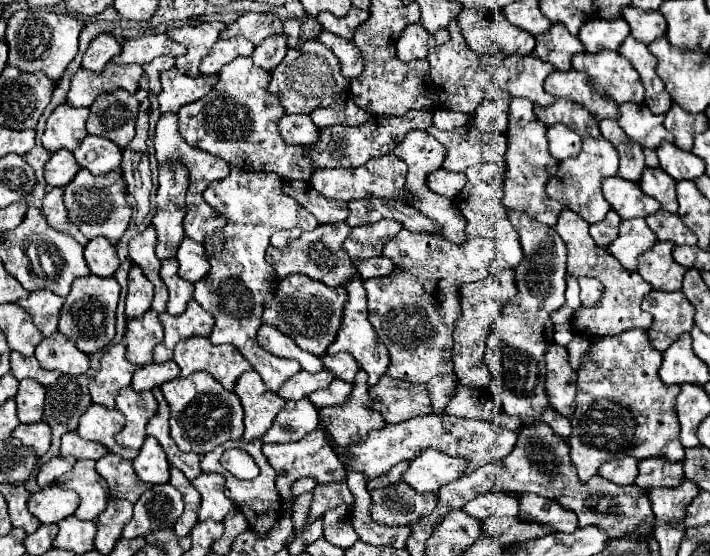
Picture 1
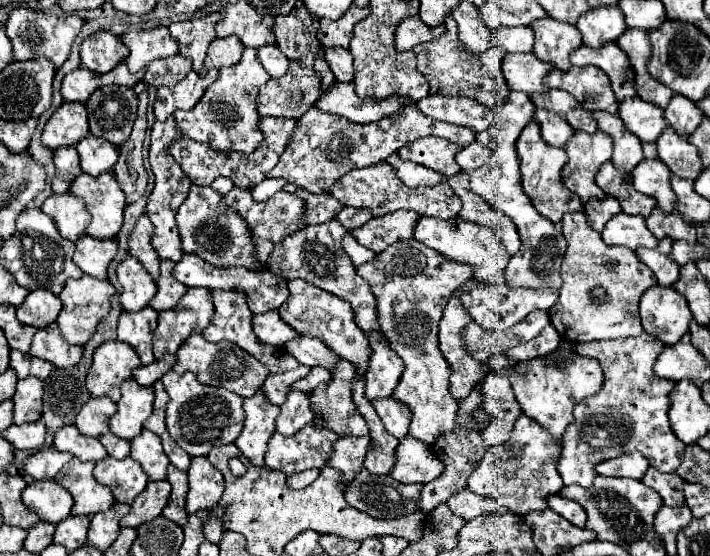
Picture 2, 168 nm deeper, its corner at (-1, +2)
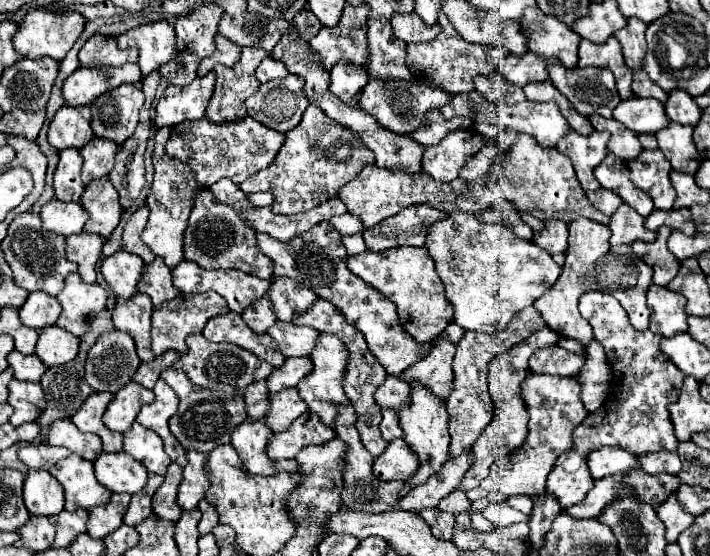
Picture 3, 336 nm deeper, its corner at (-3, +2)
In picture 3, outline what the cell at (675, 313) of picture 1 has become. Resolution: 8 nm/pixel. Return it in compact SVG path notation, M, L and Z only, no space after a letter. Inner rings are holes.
M650 284L648 292L648 308L650 308L650 330L658 332L662 336L672 336L676 332L686 332L686 302L682 294L670 292L668 288L660 288L656 284Z

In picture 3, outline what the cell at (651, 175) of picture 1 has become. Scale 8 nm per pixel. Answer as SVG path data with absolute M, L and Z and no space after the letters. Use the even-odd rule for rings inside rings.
M660 148L642 150L638 158L628 160L628 168L630 168L632 184L644 190L654 200L656 208L660 210L672 208L676 198L676 192L670 182L672 166Z

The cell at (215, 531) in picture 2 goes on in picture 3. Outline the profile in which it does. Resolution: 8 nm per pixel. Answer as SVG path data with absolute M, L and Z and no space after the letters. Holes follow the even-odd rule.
M202 498L202 500L198 502L198 510L202 512L202 520L200 520L200 524L198 524L198 532L200 532L200 534L212 532L212 528L218 524L218 512L216 512L216 508L214 508L206 498Z

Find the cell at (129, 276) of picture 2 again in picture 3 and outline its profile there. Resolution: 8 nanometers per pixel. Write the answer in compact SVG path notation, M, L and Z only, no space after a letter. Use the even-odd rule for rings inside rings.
M118 250L112 256L104 258L100 266L104 280L120 300L128 300L132 294L136 294L136 284L142 278L142 268L144 262L140 262L136 254L124 250Z

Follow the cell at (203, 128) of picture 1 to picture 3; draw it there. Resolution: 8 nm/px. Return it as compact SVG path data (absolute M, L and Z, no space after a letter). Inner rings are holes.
M244 48L240 54L240 60L232 66L216 66L216 90L208 104L206 116L208 120L220 124L236 118L244 118L244 100L256 94L260 88L260 82L256 82L254 70L256 66L266 58L266 50L256 48Z

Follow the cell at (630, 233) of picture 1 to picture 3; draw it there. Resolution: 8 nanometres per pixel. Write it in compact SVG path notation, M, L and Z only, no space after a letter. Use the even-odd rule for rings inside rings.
M620 204L620 208L612 214L610 230L612 230L610 242L614 246L616 244L632 244L636 240L650 242L652 238L656 238L654 232L644 228L644 218L628 204Z

